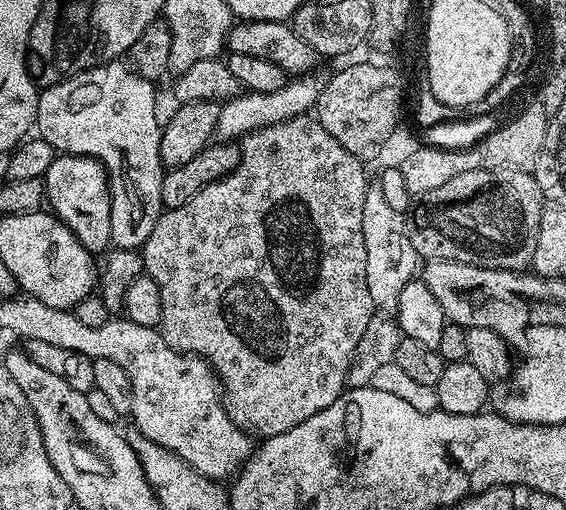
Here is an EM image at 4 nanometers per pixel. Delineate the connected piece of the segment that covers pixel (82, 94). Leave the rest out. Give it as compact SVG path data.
M124 61L99 63L68 79L43 88L36 96L36 122L34 131L57 153L62 155L91 155L104 164L108 173L110 201L110 240L112 247L122 249L143 248L146 237L154 233L154 225L162 213L162 181L166 170L160 159L160 133L162 119L156 116L156 91L153 80L143 79Z

